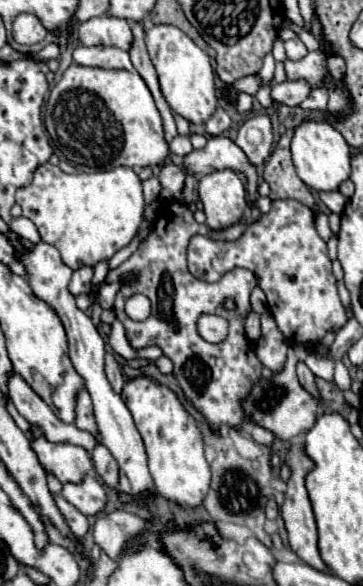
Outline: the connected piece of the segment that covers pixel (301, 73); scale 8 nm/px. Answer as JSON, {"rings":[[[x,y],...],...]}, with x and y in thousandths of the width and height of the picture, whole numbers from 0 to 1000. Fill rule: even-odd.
{"rings":[[[884,85],[851,89],[840,99],[802,106],[785,102],[791,137],[840,137],[857,150],[890,147],[890,133],[901,126],[901,96]]]}

